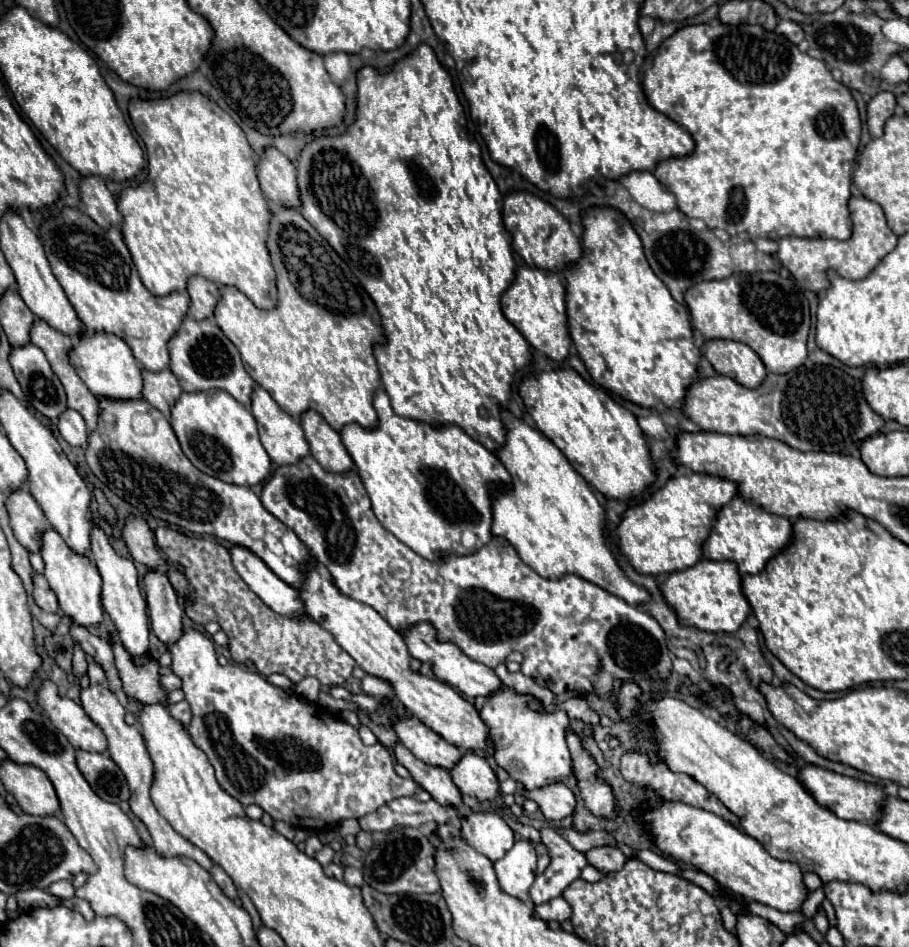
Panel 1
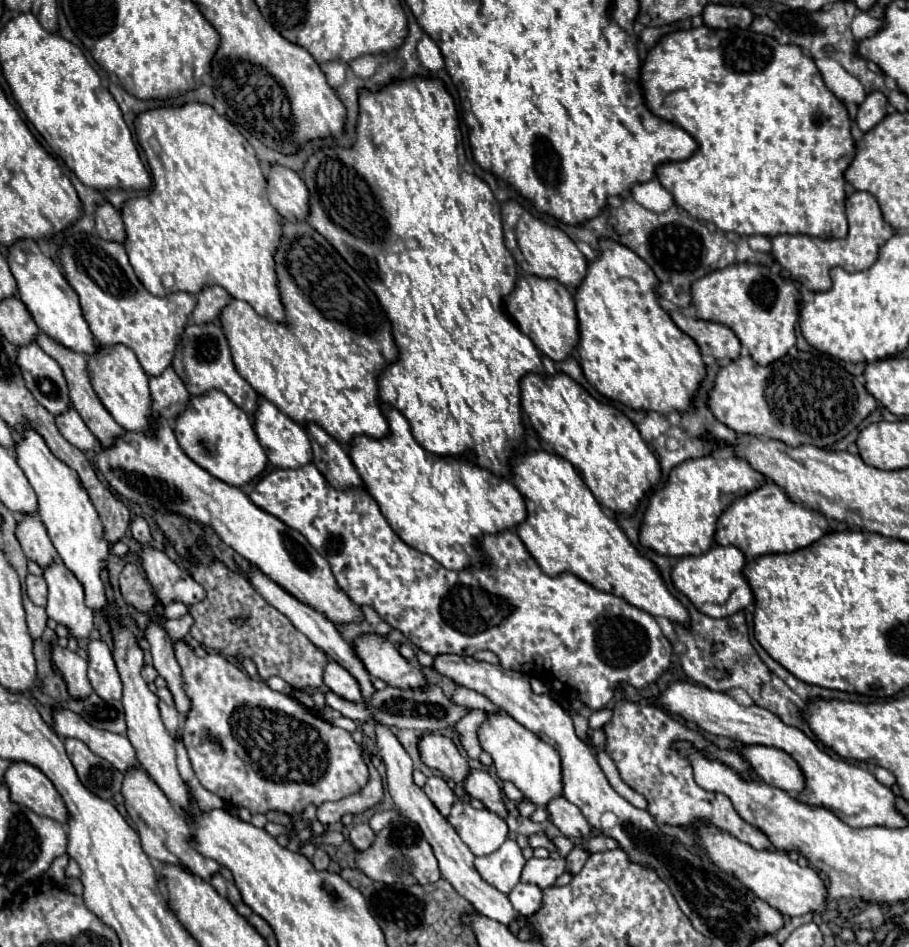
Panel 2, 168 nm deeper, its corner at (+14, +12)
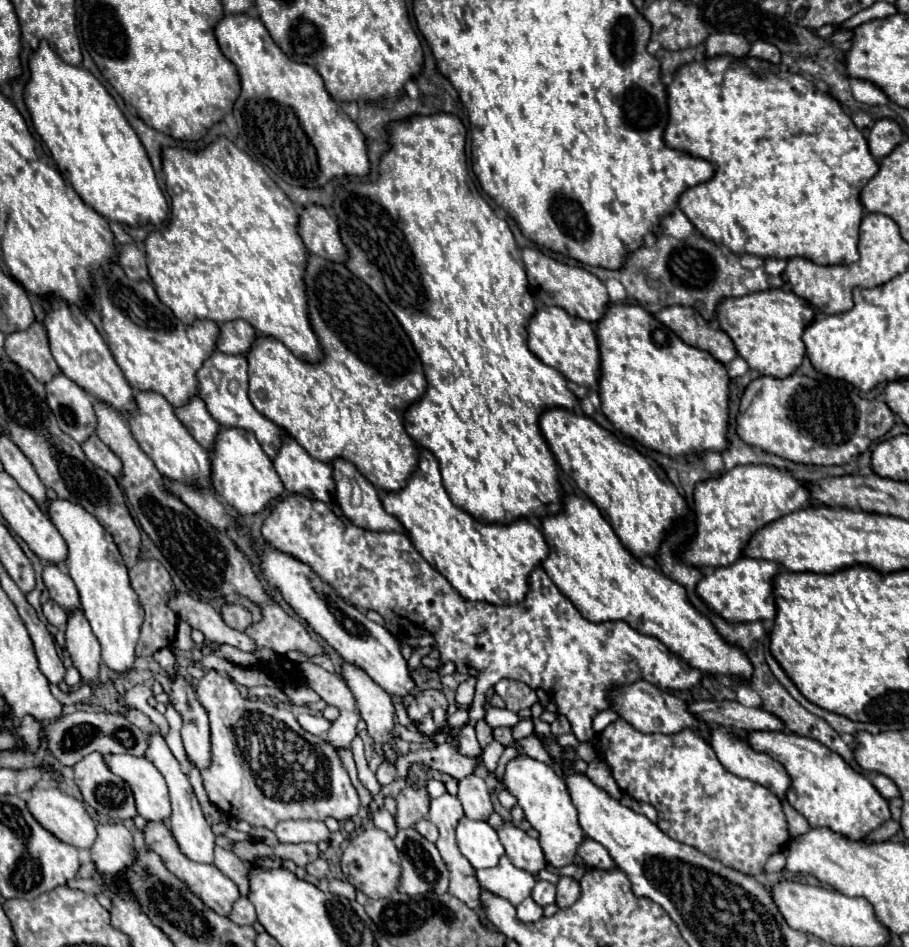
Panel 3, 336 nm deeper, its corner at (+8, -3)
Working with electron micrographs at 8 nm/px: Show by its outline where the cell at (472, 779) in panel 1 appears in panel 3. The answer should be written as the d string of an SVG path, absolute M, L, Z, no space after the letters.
M506 822L498 830L498 836L502 846L506 848L506 856L512 860L516 868L530 872L532 876L546 868L546 858L538 840L530 838L524 830L516 828L512 822Z

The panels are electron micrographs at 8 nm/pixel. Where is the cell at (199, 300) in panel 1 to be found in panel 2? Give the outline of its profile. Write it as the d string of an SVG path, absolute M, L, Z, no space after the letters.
M208 285L200 293L196 293L196 307L192 311L194 323L216 321L222 307L230 301L230 295L220 285Z

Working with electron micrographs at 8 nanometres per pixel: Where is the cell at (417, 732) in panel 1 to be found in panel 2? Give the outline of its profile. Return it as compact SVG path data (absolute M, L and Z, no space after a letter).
M422 733L418 739L418 751L420 751L420 759L424 765L438 769L440 773L444 773L444 777L452 779L458 783L456 793L468 801L462 781L468 773L468 761L458 753L458 747L454 745L452 737L446 735L438 735L438 733Z

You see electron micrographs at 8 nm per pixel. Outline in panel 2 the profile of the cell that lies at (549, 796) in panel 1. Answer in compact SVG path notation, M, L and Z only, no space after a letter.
M564 795L554 797L546 805L546 809L548 809L550 821L560 829L562 835L566 835L566 837L584 837L584 835L590 833L590 825L582 817L580 809L576 805L572 805Z

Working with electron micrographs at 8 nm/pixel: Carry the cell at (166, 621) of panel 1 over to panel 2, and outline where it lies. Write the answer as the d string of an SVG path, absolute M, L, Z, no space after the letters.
M150 617L150 621L148 621L146 641L150 643L150 651L152 651L152 657L154 657L154 667L160 673L160 677L164 677L168 681L168 687L174 693L176 709L184 717L190 709L190 701L188 701L188 697L182 689L182 677L180 677L180 667L178 667L176 657L174 657L172 639L164 631L164 627L160 623L156 623L156 617Z

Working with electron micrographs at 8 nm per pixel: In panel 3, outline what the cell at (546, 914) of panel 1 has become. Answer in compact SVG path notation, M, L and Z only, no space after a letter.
M526 898L524 902L520 902L516 906L516 912L522 922L536 922L542 918L542 908L532 898Z

